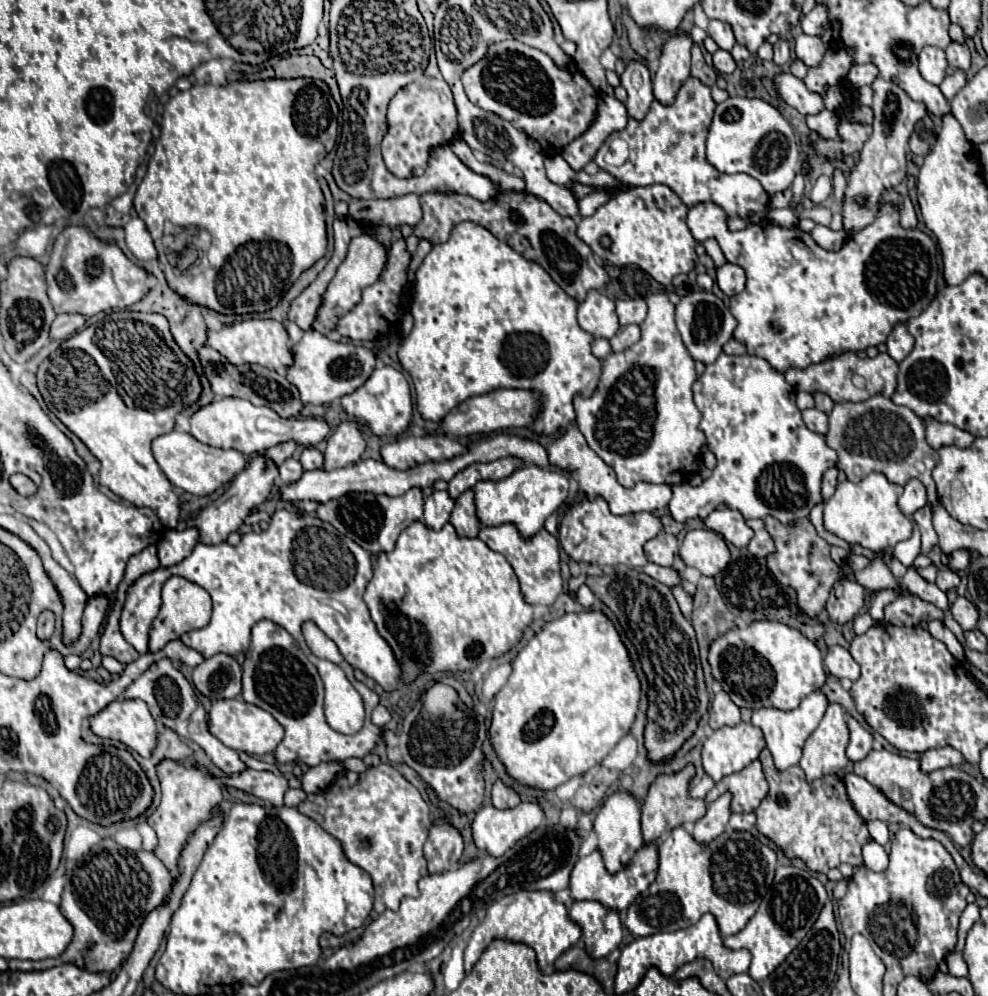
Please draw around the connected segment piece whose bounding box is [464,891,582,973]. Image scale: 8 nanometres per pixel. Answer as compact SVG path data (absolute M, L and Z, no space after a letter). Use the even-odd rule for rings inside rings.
M518 891L512 895L502 897L496 901L484 915L484 919L476 925L468 947L464 951L464 963L466 973L472 969L472 965L478 961L482 951L492 939L510 939L510 941L522 941L530 945L538 955L538 965L544 973L550 973L554 969L554 961L572 945L578 943L582 937L582 929L576 921L570 919L568 907L554 899L552 891Z

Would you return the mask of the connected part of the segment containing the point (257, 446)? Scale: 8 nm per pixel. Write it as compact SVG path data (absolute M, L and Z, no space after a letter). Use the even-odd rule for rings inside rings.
M222 397L210 405L198 409L190 417L190 433L206 445L222 449L238 449L244 455L252 457L284 441L298 441L300 445L316 445L330 435L330 425L324 419L282 419L278 413L266 407L256 407L240 397Z

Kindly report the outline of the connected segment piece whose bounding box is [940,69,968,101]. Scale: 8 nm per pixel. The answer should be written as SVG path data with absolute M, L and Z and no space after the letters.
M954 71L952 75L948 75L944 81L942 81L942 85L940 85L940 91L944 93L944 97L948 99L948 101L952 101L954 99L954 95L966 85L966 81L968 81L968 73L966 71Z

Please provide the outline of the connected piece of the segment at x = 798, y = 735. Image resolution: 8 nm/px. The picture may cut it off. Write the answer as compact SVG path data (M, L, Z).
M818 689L810 695L806 695L802 699L802 703L792 709L792 711L782 711L782 709L758 709L754 711L752 715L752 723L756 727L762 729L764 733L764 739L766 739L766 747L770 749L772 757L774 757L774 763L778 769L788 769L792 765L796 765L802 757L802 747L804 747L804 741L808 739L808 735L818 727L818 723L822 721L824 713L826 713L826 707L828 707L828 697Z

